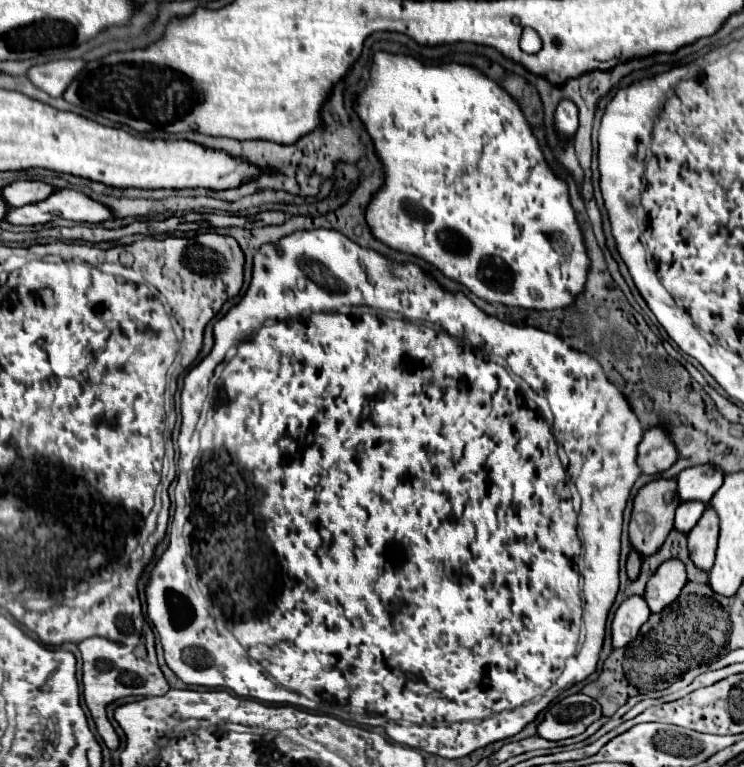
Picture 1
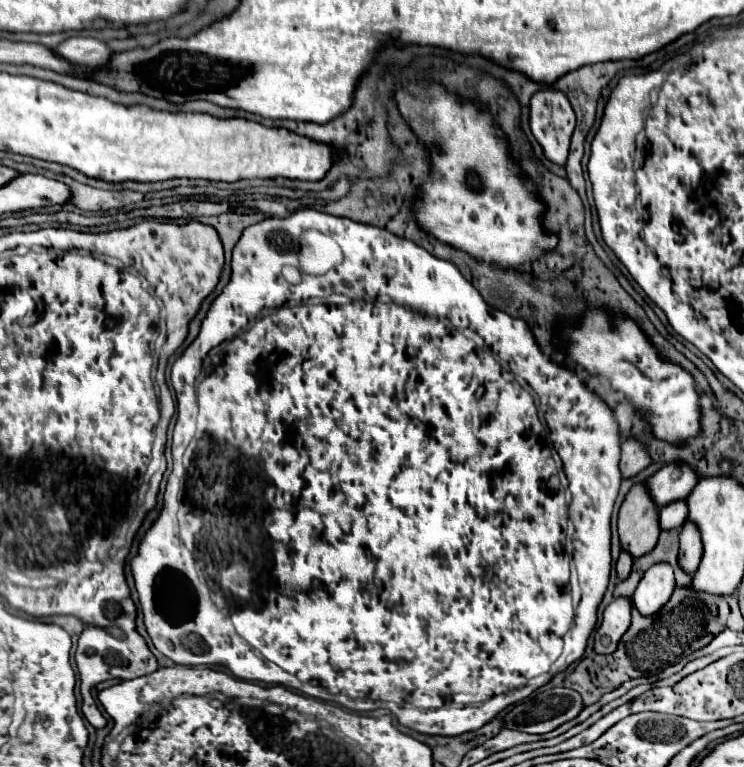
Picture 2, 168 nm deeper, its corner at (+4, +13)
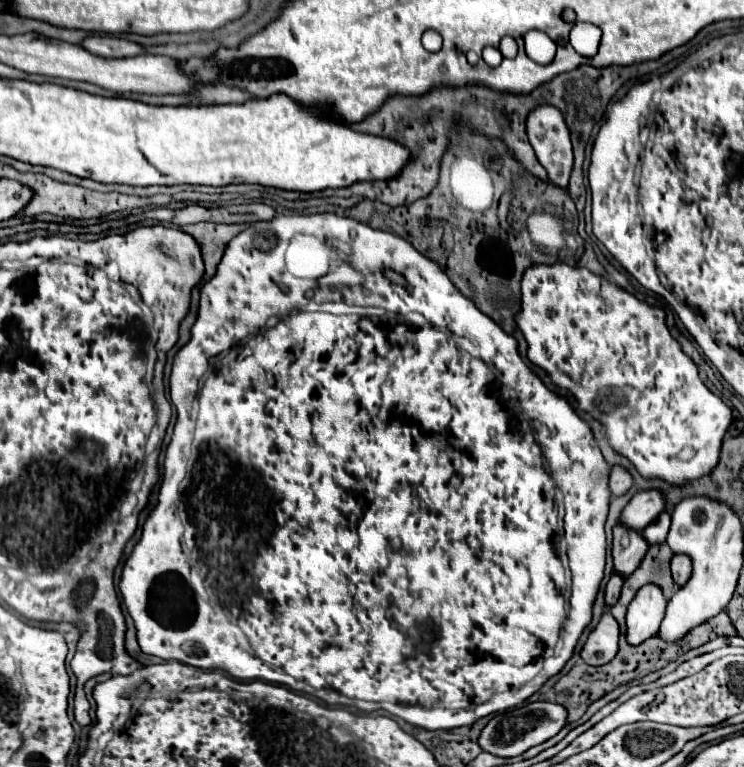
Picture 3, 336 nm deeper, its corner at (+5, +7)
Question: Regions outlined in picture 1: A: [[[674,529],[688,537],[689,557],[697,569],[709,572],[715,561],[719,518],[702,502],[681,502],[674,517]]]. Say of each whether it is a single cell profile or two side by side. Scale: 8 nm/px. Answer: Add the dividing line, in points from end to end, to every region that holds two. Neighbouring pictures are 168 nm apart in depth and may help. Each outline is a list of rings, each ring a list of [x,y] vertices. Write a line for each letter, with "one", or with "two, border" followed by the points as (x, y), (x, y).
A: two, border (707, 506), (697, 520), (687, 534)

